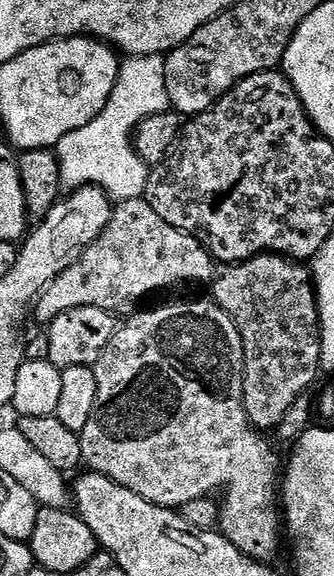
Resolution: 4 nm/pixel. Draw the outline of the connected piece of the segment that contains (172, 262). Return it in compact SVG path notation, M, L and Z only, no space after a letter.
M144 197L118 202L103 232L79 256L71 268L67 268L45 287L35 303L35 318L42 324L71 312L71 308L103 308L115 316L124 310L132 311L140 298L165 290L176 282L212 283L215 277L215 259L199 238L185 234L179 228L171 228L162 220Z

